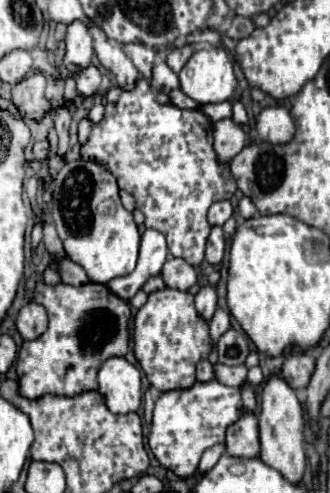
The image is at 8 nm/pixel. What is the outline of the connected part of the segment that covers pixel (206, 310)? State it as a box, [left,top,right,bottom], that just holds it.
[194,286,216,320]

